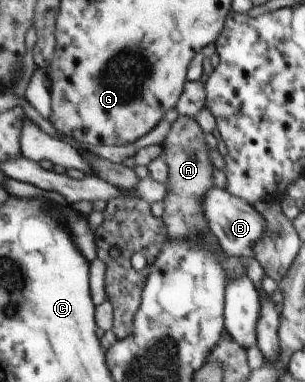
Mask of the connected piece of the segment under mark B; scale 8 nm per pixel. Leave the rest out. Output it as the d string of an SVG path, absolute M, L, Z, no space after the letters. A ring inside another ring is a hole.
M213 186L205 195L203 210L210 225L210 232L217 238L225 254L234 257L245 256L245 258L255 256L254 246L263 238L266 220L254 205L225 189Z

